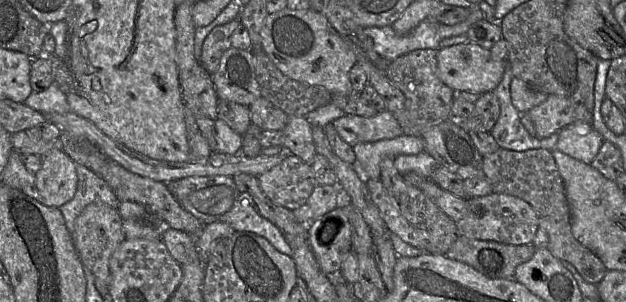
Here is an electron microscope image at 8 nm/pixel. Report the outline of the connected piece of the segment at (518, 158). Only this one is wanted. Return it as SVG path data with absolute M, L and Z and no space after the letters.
M499 148L493 153L484 155L482 164L493 193L515 196L529 203L537 215L539 228L548 234L549 251L561 261L571 263L587 282L598 285L608 270L600 258L578 242L572 234L565 187L552 151L547 149L513 151Z

